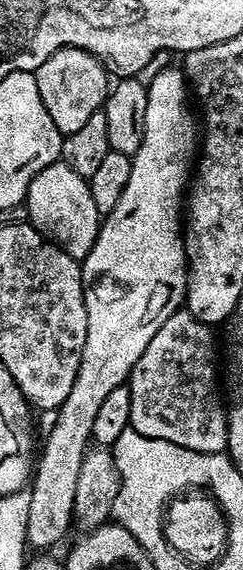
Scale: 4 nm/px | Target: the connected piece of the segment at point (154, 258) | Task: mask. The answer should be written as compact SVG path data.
M182 68L163 69L149 81L149 116L145 121L145 139L141 151L137 151L132 160L133 175L129 179L129 187L125 187L121 203L117 203L112 213L106 214L97 243L86 261L82 262L83 286L87 289L89 339L85 343L77 383L73 383L73 395L69 395L69 399L65 399L57 411L56 417L59 418L47 437L43 453L41 449L33 474L33 486L29 491L33 499L33 511L29 513L27 536L28 546L32 550L51 551L54 545L66 539L71 524L76 524L77 483L81 480L81 467L87 458L87 450L93 443L93 423L97 423L101 406L105 399L109 399L109 395L113 395L113 391L117 391L117 387L130 382L131 373L137 367L141 355L145 355L145 351L149 351L149 343L157 339L157 331L161 331L161 327L165 327L165 323L169 323L169 319L173 319L173 315L184 308L187 300L189 262L183 188L186 185L188 188L187 172L190 169L192 172L197 146L201 141L201 129L195 126L195 113L187 102L187 93L189 97L189 82Z

